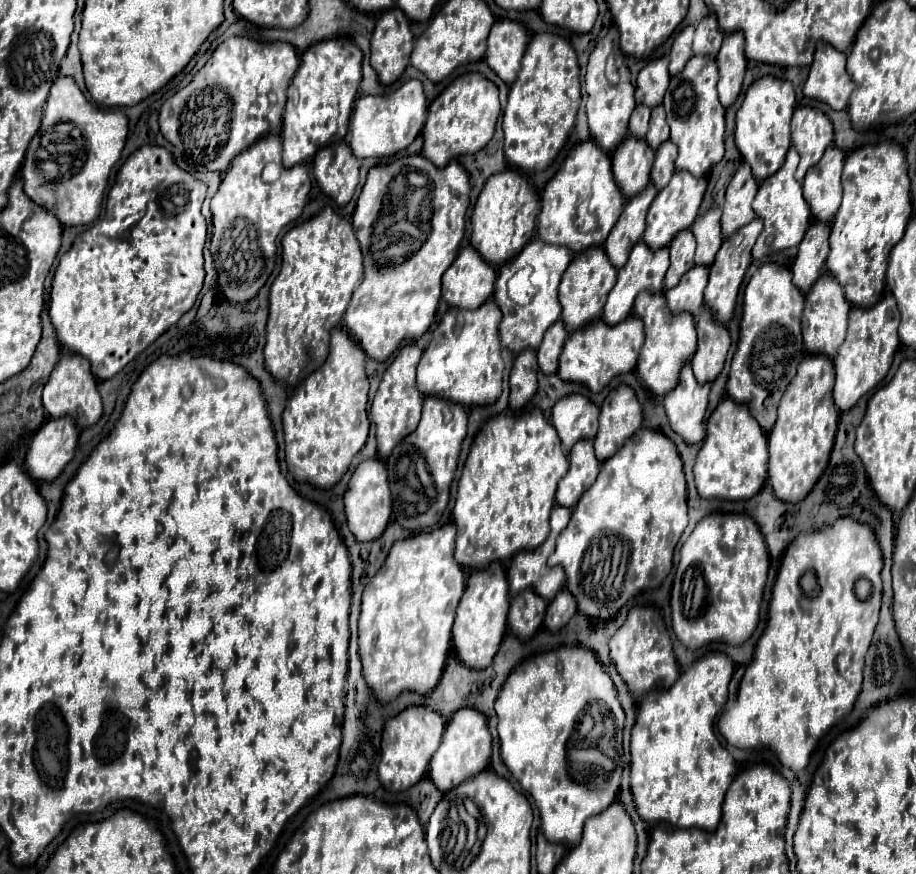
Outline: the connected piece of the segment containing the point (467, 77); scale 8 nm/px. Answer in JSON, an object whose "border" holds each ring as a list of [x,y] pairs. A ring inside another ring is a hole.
{"border":[[[481,73],[459,75],[437,99],[429,105],[427,123],[423,127],[423,151],[429,161],[437,167],[445,167],[451,159],[481,151],[495,133],[495,123],[499,119],[499,89]]]}

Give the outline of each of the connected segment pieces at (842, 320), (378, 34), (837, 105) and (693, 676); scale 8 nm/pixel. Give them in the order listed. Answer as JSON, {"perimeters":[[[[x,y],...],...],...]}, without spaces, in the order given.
{"perimeters":[[[[823,273],[805,295],[805,311],[803,311],[803,319],[801,319],[805,349],[809,353],[821,353],[821,355],[827,355],[829,359],[833,359],[839,345],[843,343],[843,339],[847,335],[849,311],[851,311],[851,303],[847,303],[847,299],[843,297],[843,287],[839,285],[839,281],[835,281],[835,277],[831,277],[829,273]]],[[[401,9],[381,13],[371,37],[371,67],[377,71],[381,83],[391,85],[401,77],[409,65],[411,49],[413,33],[405,13]]],[[[819,41],[803,93],[825,101],[837,111],[845,109],[853,91],[853,81],[845,71],[845,57],[845,53],[837,51],[827,41]]],[[[725,653],[707,655],[669,687],[669,691],[651,691],[643,697],[637,721],[631,729],[631,793],[637,813],[645,821],[669,821],[675,827],[697,827],[713,831],[721,819],[721,805],[733,775],[735,761],[715,737],[715,719],[725,707],[727,685],[733,675],[733,661]]]]}

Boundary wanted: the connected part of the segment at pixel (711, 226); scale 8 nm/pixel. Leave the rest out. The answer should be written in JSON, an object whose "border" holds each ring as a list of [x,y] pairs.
{"border":[[[711,207],[707,213],[699,215],[691,227],[695,239],[697,239],[697,253],[695,253],[695,263],[697,265],[711,265],[719,245],[723,243],[723,233],[719,225],[719,207]]]}

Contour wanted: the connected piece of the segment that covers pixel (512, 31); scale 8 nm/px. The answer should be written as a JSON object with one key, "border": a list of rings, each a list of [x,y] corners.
{"border":[[[507,17],[499,19],[489,33],[485,61],[507,85],[511,85],[521,69],[521,59],[527,45],[529,31],[525,25]]]}

